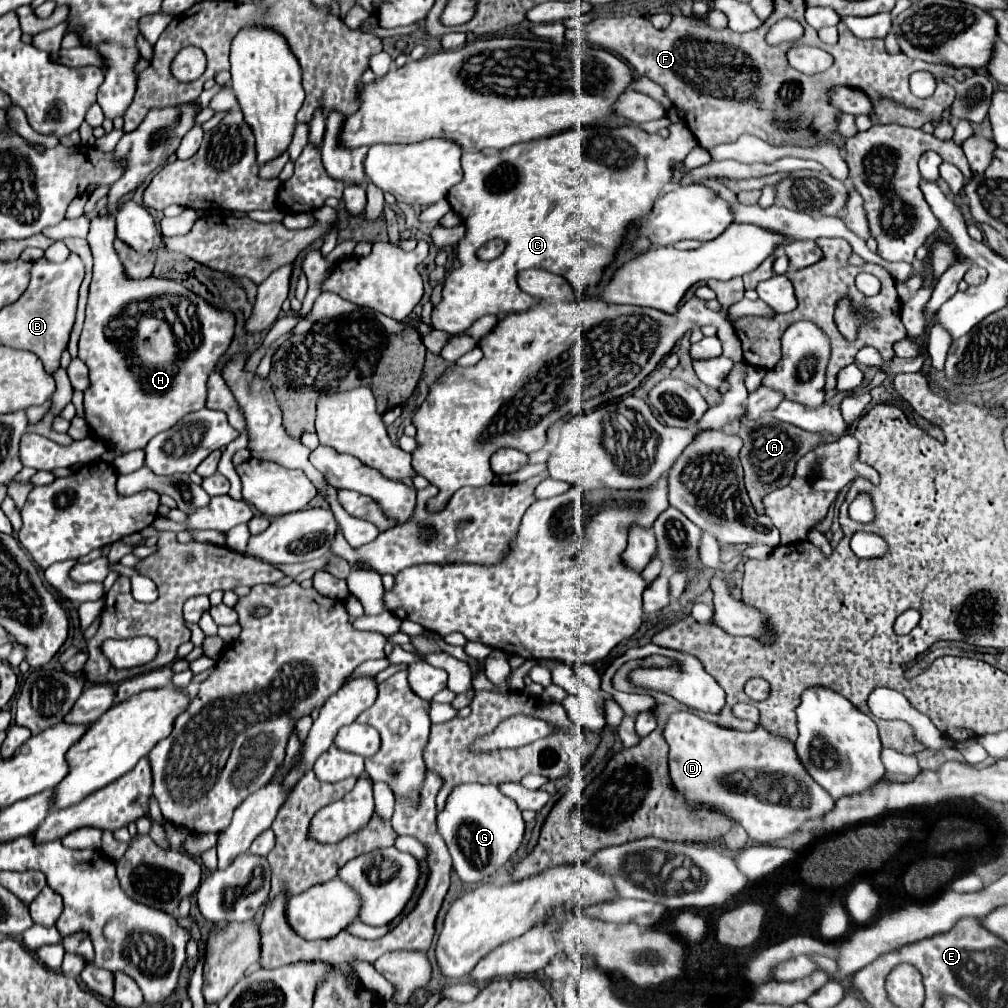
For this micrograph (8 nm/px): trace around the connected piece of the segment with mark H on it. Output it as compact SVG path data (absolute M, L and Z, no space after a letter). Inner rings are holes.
M102 216L102 218L94 218L94 220L92 220L90 232L88 232L88 242L90 242L90 248L92 248L92 254L94 254L94 276L92 276L90 294L88 294L86 322L84 322L84 330L82 330L80 344L78 344L78 358L80 358L80 360L90 368L90 382L92 382L92 386L84 392L84 410L86 410L86 420L88 420L90 428L92 428L92 434L94 434L96 438L102 438L102 440L110 440L110 442L114 442L112 446L108 446L108 448L112 448L112 450L130 452L130 450L136 450L136 448L146 448L146 444L148 444L156 434L160 434L160 432L164 432L164 430L170 430L170 428L172 428L180 418L184 418L184 414L190 414L190 412L196 412L196 410L202 410L202 408L204 408L204 398L206 398L206 380L208 380L208 374L216 368L218 358L226 352L226 348L228 348L228 346L230 346L230 342L232 342L232 336L234 336L234 316L232 316L230 312L222 312L222 310L212 308L212 306L210 306L210 304L206 304L200 296L196 296L194 292L186 290L182 284L178 284L178 282L174 282L174 280L154 278L154 276L138 278L138 280L136 280L136 278L128 278L128 276L126 276L126 272L124 272L122 262L118 260L118 256L116 256L116 252L114 252L114 248L112 248L112 242L114 242L114 238L116 238L114 230L116 230L116 222L114 222L114 218ZM160 294L184 296L184 298L188 298L188 300L190 300L190 304L192 304L192 306L196 306L196 314L198 314L200 326L198 326L198 334L196 334L196 338L192 338L192 348L190 348L188 352L182 352L182 350L180 350L178 340L176 340L176 336L174 336L174 332L172 332L172 326L170 326L166 320L158 320L158 318L154 318L154 316L140 316L140 318L136 318L136 316L126 314L126 308L128 308L130 304L138 304L138 302L150 300L150 298L160 296Z

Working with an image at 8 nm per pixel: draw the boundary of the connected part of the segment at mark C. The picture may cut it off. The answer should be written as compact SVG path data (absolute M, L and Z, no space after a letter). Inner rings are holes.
M678 122L670 126L668 138L648 134L632 126L582 126L550 138L524 142L522 146L510 146L492 154L488 160L482 152L464 152L464 180L452 186L448 202L466 224L466 234L456 248L460 268L448 274L444 280L442 302L434 306L434 328L458 334L468 330L474 320L486 314L524 312L536 306L538 299L521 291L516 282L518 272L524 268L542 268L564 276L576 294L584 294L588 288L598 286L604 270L616 258L628 228L636 220L644 218L644 214L650 214L660 190L672 180L674 166L682 164L686 154L697 145L696 136L688 130L688 126ZM494 238L502 238L506 242L506 250L492 262L480 262L476 258L476 250Z

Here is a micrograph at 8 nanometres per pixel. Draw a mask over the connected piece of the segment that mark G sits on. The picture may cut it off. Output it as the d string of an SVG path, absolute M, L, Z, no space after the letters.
M464 784L452 790L446 808L438 814L438 830L446 840L456 874L462 882L474 884L490 880L516 854L524 840L526 824L516 802L504 796L498 786Z

